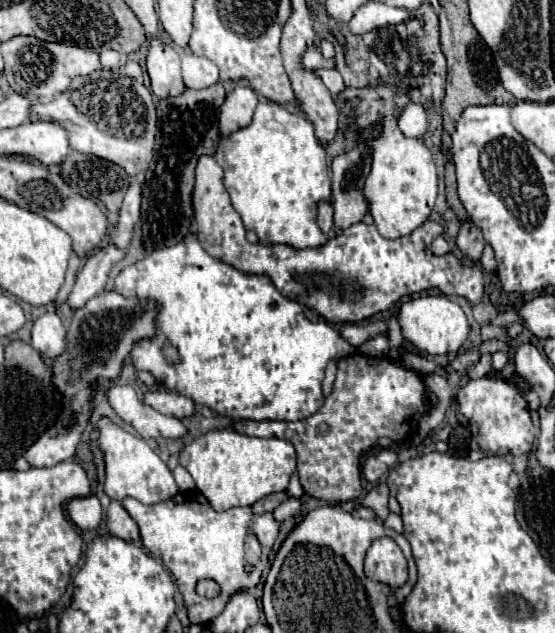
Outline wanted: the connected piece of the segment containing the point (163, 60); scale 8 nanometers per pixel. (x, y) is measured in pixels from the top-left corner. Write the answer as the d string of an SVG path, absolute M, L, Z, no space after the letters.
M154 42L148 52L146 66L152 80L152 92L158 98L170 98L186 90L180 74L180 56L172 46Z

